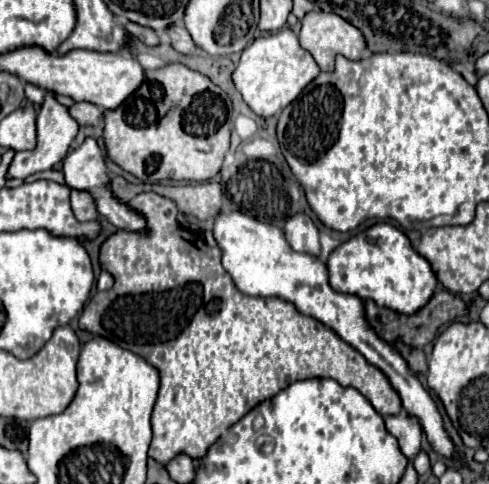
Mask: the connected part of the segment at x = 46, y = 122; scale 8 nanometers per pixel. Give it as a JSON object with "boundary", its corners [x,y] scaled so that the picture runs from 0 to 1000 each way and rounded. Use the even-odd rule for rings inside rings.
{"boundary":[[[98,186],[94,198],[90,198],[90,211],[86,211],[86,223],[78,231],[78,252],[74,256],[78,256],[78,298],[74,298],[74,306],[65,314],[37,314],[29,322],[29,331],[20,339],[20,351],[16,351],[16,368],[49,368],[49,364],[61,364],[70,355],[86,355],[86,351],[98,351],[98,347],[115,343],[119,335],[131,331],[147,289],[160,277],[160,252],[143,240],[139,223],[115,207],[115,194],[106,186]]]}

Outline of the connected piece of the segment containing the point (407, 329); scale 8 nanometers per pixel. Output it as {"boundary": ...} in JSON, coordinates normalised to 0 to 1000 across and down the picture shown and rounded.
{"boundary":[[[896,595],[892,607],[883,612],[883,620],[859,645],[851,645],[843,653],[826,653],[826,649],[793,640],[793,636],[777,636],[761,620],[753,620],[744,628],[748,628],[748,657],[761,669],[761,678],[773,686],[777,698],[785,698],[789,707],[810,707],[810,698],[822,698],[830,711],[851,715],[851,719],[863,719],[875,707],[883,707],[892,698],[892,682],[904,669],[924,665],[924,661],[953,649],[953,628],[941,620],[941,612],[933,612],[933,607],[924,607],[924,603],[908,599],[908,595]]]}

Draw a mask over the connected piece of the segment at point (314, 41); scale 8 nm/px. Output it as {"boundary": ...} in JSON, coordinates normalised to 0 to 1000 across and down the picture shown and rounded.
{"boundary":[[[630,25],[630,33],[622,33],[618,41],[618,62],[613,62],[613,95],[622,103],[630,103],[642,124],[650,128],[658,149],[679,149],[683,145],[683,120],[691,112],[716,120],[716,124],[736,124],[740,107],[753,99],[744,70],[720,54],[716,45],[708,45],[703,37],[687,33],[687,29],[671,29],[671,25]]]}

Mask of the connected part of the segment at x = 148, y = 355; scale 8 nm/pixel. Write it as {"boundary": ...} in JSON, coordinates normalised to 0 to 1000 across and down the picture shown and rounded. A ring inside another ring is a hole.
{"boundary":[[[290,397],[262,421],[274,434],[294,438],[303,455],[303,483],[241,475],[213,500],[204,517],[204,545],[237,574],[237,583],[229,599],[192,607],[164,653],[164,678],[290,736],[327,769],[327,810],[311,851],[315,905],[303,930],[307,946],[327,959],[344,959],[376,934],[393,950],[413,955],[450,897],[479,880],[519,839],[564,818],[597,789],[642,777],[679,781],[699,798],[728,802],[781,860],[822,851],[818,818],[789,773],[761,756],[675,678],[613,649],[601,628],[589,628],[585,620],[515,616],[495,607],[454,550],[454,517],[429,512],[409,483],[372,471],[360,455],[364,430],[348,409],[319,397]]]}

